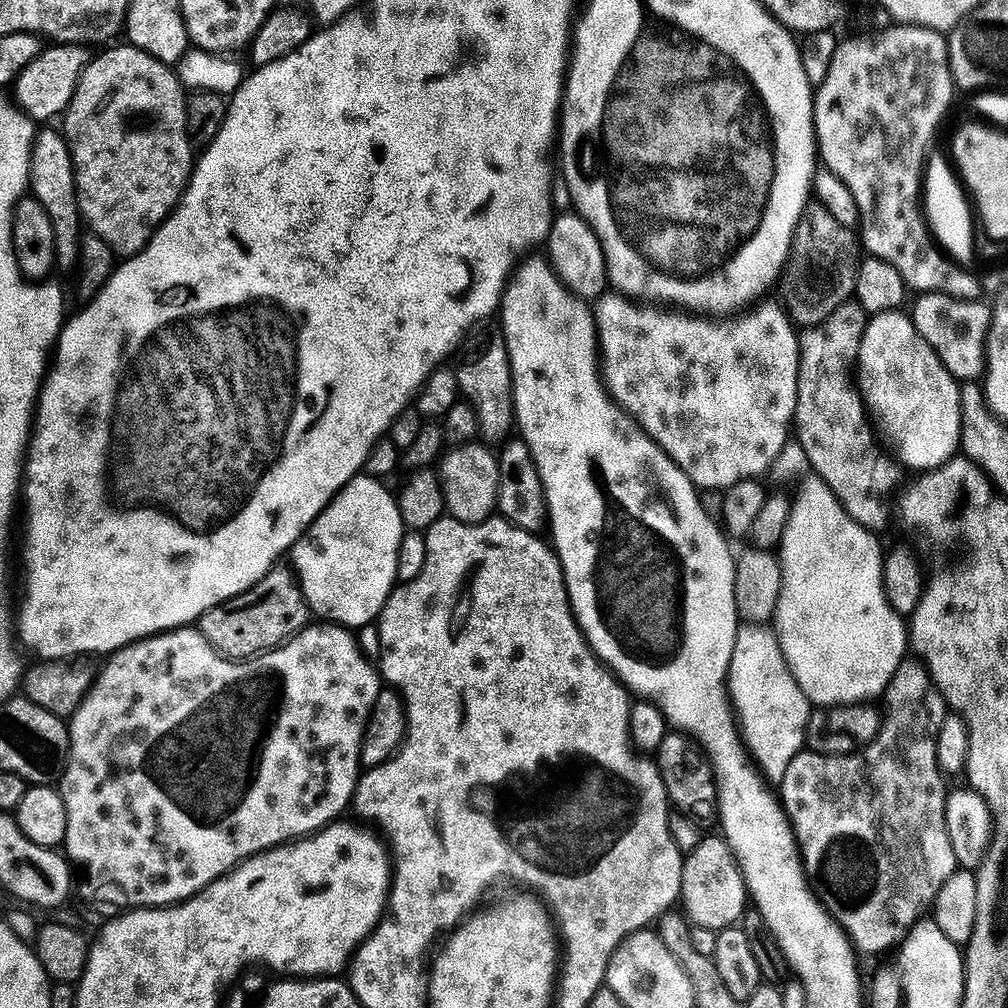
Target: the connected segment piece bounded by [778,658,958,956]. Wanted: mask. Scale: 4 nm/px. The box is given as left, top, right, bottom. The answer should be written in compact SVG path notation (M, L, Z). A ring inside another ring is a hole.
M905 658L898 666L897 673L888 684L888 691L882 697L882 715L884 725L880 727L878 738L870 742L870 746L853 752L850 756L823 756L821 752L803 750L786 770L785 778L778 784L778 796L782 801L788 820L792 824L793 834L796 836L796 843L800 845L800 854L804 861L805 873L816 893L820 897L824 909L835 918L837 924L844 929L852 942L857 953L868 956L876 956L879 952L891 953L893 949L902 943L908 936L908 931L922 919L925 919L924 912L933 907L942 890L945 882L958 870L958 861L954 854L954 846L950 842L950 834L946 826L946 810L948 809L948 788L947 777L940 770L938 762L938 734L942 730L942 722L950 715L944 695L938 690L938 686L932 681L932 675L928 667L921 664L915 658Z

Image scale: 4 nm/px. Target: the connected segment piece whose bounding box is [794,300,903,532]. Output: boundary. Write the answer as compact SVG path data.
M851 300L839 307L824 324L807 328L799 335L799 388L794 432L796 439L798 438L798 446L804 452L807 465L813 468L815 471L813 473L823 480L838 498L852 520L868 531L879 532L878 530L887 526L891 509L890 502L880 500L880 496L885 495L890 498L899 489L902 479L896 476L896 472L903 467L892 468L894 458L887 451L881 456L876 456L880 446L874 441L875 431L854 379L854 373L858 368L861 340L865 336L869 319L865 309Z

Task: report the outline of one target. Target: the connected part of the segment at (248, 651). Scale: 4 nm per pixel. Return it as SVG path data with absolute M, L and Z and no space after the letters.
M277 566L241 596L211 608L200 617L198 627L220 655L229 660L250 660L288 643L293 636L304 631L310 624L308 616L310 609L295 571L288 566Z

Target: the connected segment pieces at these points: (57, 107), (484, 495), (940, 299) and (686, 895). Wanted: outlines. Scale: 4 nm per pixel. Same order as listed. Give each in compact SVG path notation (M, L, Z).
M60 42L55 46L45 47L40 56L34 58L34 62L30 62L30 66L26 66L26 70L22 70L22 74L16 80L15 107L33 122L52 122L55 116L63 117L78 90L82 74L94 59L93 53L88 52L91 51L85 45L75 42Z
M480 442L462 444L443 453L438 464L447 515L463 524L481 524L497 511L500 462L491 447Z
M937 292L921 295L917 300L920 301L916 309L911 309L910 315L916 323L918 334L930 342L954 379L961 382L979 381L986 372L986 345L992 325L989 305L975 300L956 300Z
M705 837L701 839L699 847L687 855L683 866L681 903L683 909L686 908L685 915L695 927L717 932L737 925L742 914L745 915L748 895L744 875L739 861L723 837Z

